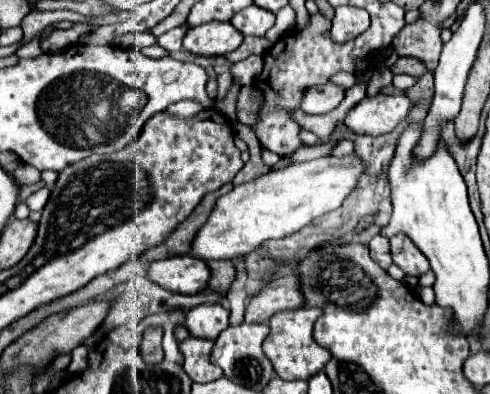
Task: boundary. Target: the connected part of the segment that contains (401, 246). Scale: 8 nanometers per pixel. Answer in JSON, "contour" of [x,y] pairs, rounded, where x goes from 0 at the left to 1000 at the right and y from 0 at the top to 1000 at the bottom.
{"contour":[[[808,594],[796,604],[796,640],[800,660],[833,695],[833,701],[861,701],[865,690],[878,685],[873,655],[833,609],[824,594]]]}

